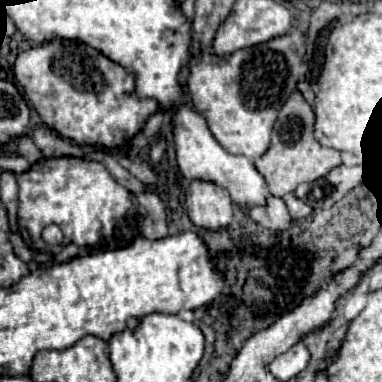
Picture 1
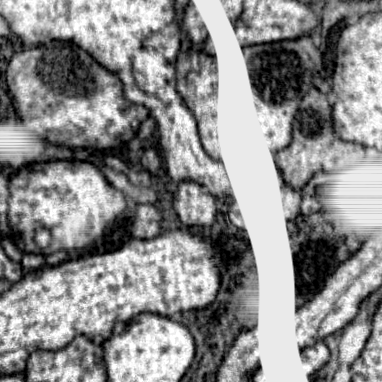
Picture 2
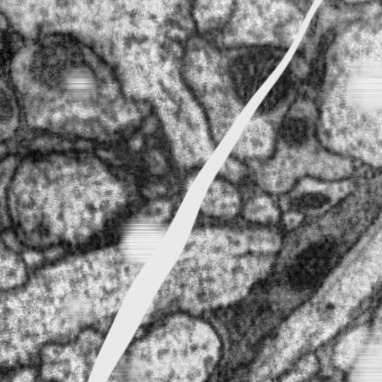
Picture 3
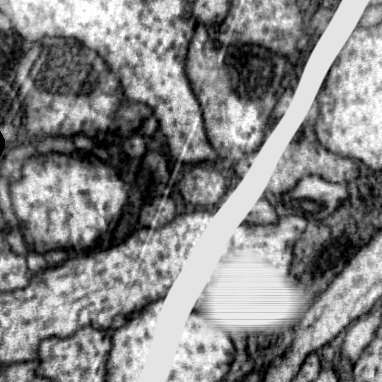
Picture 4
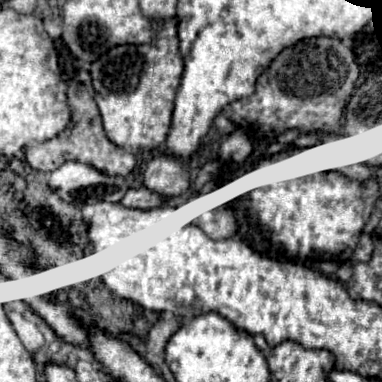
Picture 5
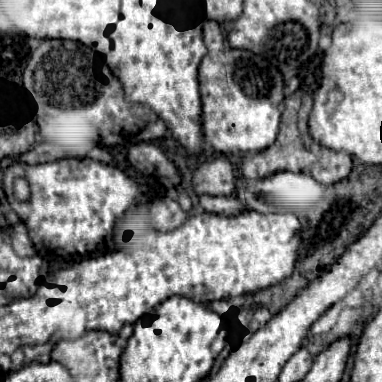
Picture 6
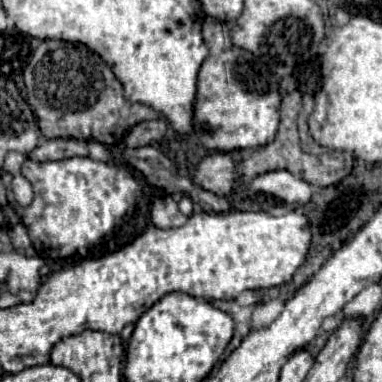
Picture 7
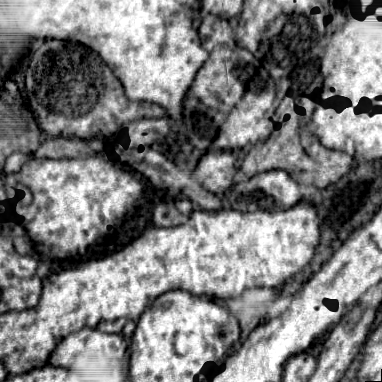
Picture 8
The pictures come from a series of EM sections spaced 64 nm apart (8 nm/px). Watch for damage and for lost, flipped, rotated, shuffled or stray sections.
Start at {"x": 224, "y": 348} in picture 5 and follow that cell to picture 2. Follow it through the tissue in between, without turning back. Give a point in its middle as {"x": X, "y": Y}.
{"x": 145, "y": 363}

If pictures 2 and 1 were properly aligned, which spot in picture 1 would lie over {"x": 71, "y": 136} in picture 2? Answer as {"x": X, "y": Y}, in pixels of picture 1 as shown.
{"x": 82, "y": 133}

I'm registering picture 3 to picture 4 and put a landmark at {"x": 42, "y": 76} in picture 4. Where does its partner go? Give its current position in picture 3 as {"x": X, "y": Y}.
{"x": 39, "y": 74}

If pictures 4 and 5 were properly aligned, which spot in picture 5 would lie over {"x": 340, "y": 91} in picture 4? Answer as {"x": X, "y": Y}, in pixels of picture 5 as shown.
{"x": 46, "y": 78}

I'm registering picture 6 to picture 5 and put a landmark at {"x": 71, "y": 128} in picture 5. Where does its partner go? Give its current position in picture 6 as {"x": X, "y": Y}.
{"x": 306, "y": 137}

